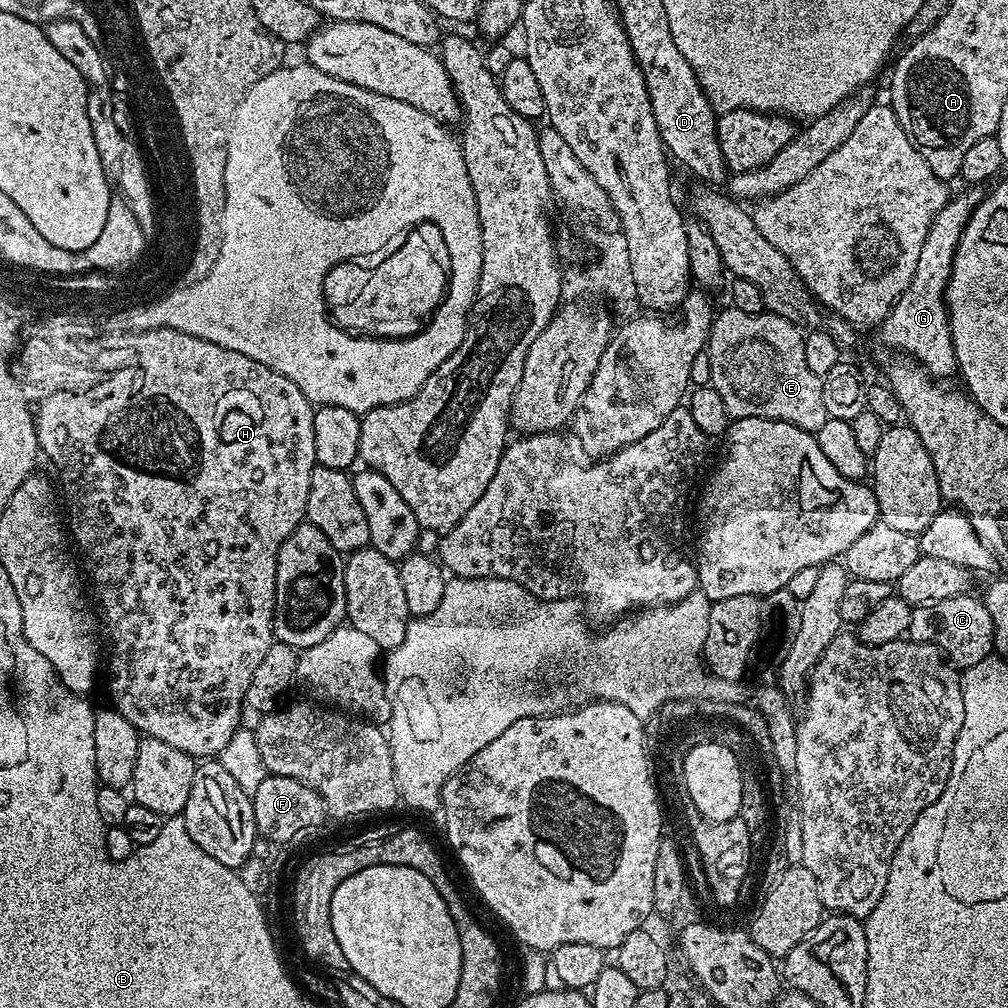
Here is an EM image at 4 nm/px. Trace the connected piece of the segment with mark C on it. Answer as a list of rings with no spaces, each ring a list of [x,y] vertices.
[[[976,594],[945,598],[943,602],[913,608],[906,636],[914,642],[933,644],[960,670],[974,666],[987,656],[993,655],[996,643],[994,622],[983,599]]]

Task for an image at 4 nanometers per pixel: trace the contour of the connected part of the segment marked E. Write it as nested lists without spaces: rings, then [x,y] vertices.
[[[728,306],[725,312],[715,313],[708,335],[706,351],[710,358],[710,385],[726,402],[729,417],[766,418],[778,422],[790,422],[802,430],[816,433],[828,419],[826,405],[822,403],[822,382],[806,362],[805,333],[801,325],[767,310],[758,314],[742,314],[742,310]]]

